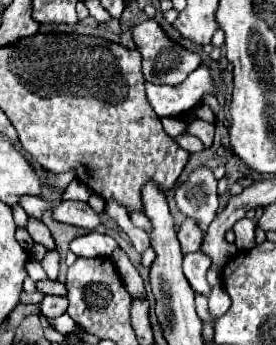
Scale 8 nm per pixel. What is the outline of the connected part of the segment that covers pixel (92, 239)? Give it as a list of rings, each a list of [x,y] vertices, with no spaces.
[[[89,232],[85,236],[79,236],[71,242],[71,250],[75,256],[83,258],[99,258],[99,256],[111,256],[113,250],[117,250],[119,244],[115,238],[107,234],[97,234]]]

